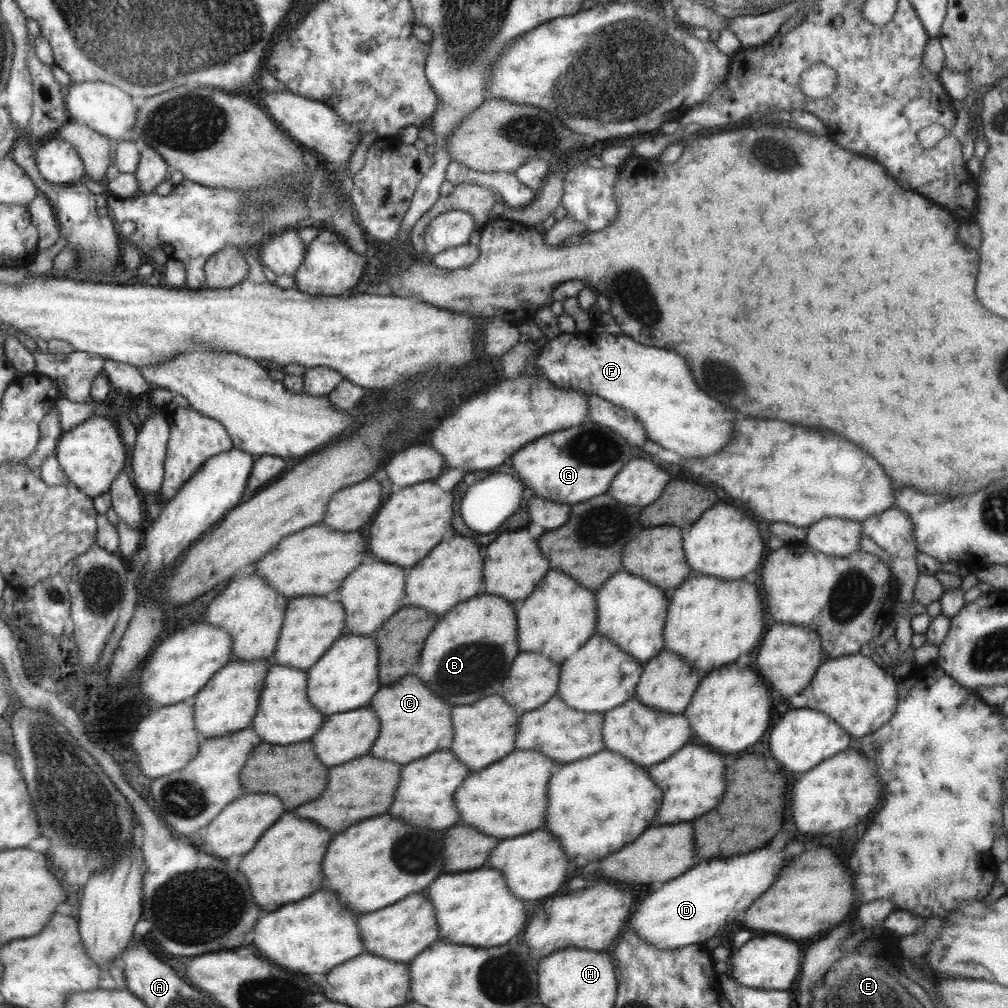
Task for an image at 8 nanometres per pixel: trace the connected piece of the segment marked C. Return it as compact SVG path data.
M414 672L389 685L381 685L370 705L380 720L380 734L370 752L374 758L408 764L426 754L447 750L452 745L452 708L448 706L448 702L440 700L430 688L426 688L426 684Z

